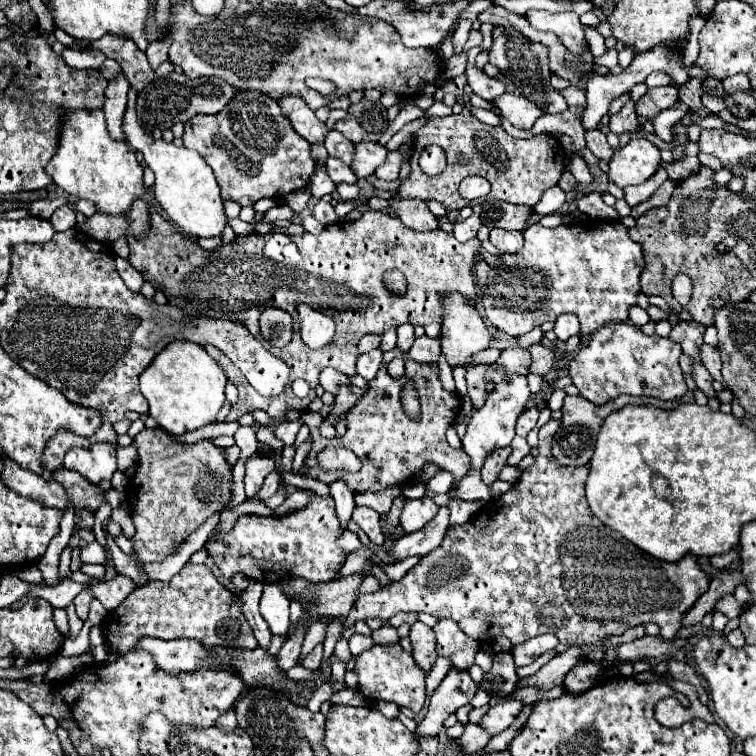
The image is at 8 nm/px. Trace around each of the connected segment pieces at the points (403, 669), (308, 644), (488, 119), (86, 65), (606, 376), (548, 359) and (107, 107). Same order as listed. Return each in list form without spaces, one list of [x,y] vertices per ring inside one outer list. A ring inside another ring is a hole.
[[[399,643],[373,645],[369,651],[363,651],[355,659],[353,671],[359,677],[359,691],[367,699],[393,701],[399,707],[409,707],[415,715],[421,711],[425,703],[425,673],[421,673],[419,665],[413,661],[413,657],[407,651],[403,651]]]
[[[321,617],[315,623],[311,623],[311,627],[307,629],[307,635],[305,635],[305,643],[303,643],[303,649],[301,649],[303,653],[299,655],[299,661],[301,661],[301,657],[305,657],[305,653],[309,653],[309,649],[313,649],[313,645],[323,643],[325,629],[327,629],[327,623],[323,623]]]
[[[475,107],[471,108],[471,113],[481,122],[491,126],[496,126],[497,118],[495,113]]]
[[[65,49],[63,59],[73,69],[101,69],[101,65],[107,61],[107,55],[101,51],[73,51]]]
[[[613,323],[593,333],[589,345],[585,345],[569,361],[569,375],[573,385],[579,389],[579,395],[597,405],[603,405],[623,393],[677,401],[687,393],[685,377],[679,367],[681,353],[681,345],[669,337],[645,335],[635,325]]]
[[[541,343],[537,345],[531,345],[529,347],[529,353],[531,353],[531,365],[529,365],[529,373],[535,373],[535,375],[547,375],[549,369],[553,367],[553,361],[555,361],[555,353],[547,347],[543,347]]]
[[[125,75],[111,79],[109,87],[105,89],[103,113],[107,119],[107,131],[115,141],[125,141],[123,115],[127,109],[127,89],[129,89],[129,81],[125,79]]]

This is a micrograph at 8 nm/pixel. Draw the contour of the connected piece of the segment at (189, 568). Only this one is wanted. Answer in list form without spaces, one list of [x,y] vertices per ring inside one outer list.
[[[187,563],[171,581],[149,581],[139,585],[115,611],[107,613],[101,631],[105,633],[107,647],[117,655],[131,651],[143,637],[187,637],[201,641],[201,645],[207,647],[257,647],[253,629],[241,611],[241,599],[225,589],[207,565],[193,563]]]

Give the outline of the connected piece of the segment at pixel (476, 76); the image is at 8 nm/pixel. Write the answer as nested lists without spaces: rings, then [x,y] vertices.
[[[473,47],[469,49],[469,61],[467,61],[467,79],[469,79],[469,85],[473,89],[475,95],[487,99],[487,101],[495,101],[497,97],[501,97],[505,93],[505,83],[501,79],[493,79],[489,75],[485,75],[483,71],[479,71],[475,67],[475,57],[477,53],[481,51],[481,47]]]

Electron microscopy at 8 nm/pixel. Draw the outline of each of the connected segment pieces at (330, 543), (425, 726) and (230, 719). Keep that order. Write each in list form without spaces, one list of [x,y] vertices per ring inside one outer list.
[[[313,493],[305,507],[283,517],[239,517],[231,533],[223,537],[211,537],[205,543],[205,549],[217,561],[225,577],[243,573],[261,583],[275,583],[285,577],[331,581],[345,561],[345,553],[335,545],[335,537],[341,531],[343,529],[335,517],[333,497],[321,497]]]
[[[451,669],[431,695],[427,715],[421,723],[417,723],[417,729],[413,731],[415,741],[423,737],[437,737],[443,729],[443,721],[459,707],[471,703],[475,691],[477,685],[469,677],[469,673],[459,673],[459,669]]]
[[[229,709],[229,713],[225,713],[225,717],[219,717],[217,719],[217,723],[215,723],[215,727],[217,729],[223,729],[223,731],[233,731],[235,727],[237,727],[237,723],[235,723],[235,717],[233,717],[233,709]]]

